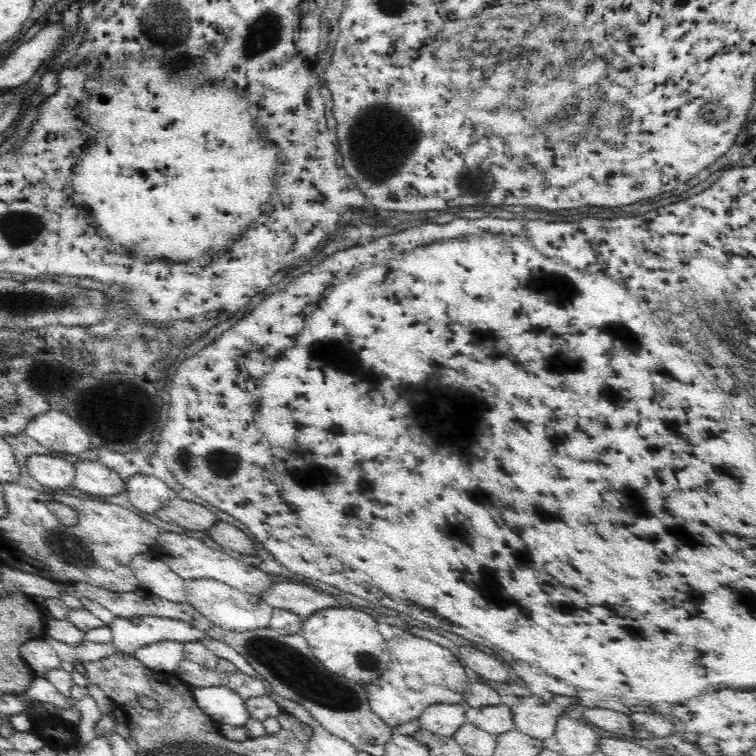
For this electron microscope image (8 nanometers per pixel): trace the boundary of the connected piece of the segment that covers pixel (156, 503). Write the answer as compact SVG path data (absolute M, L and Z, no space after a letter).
M153 475L130 476L124 480L124 490L132 506L138 508L139 512L151 515L166 506L174 494L162 480Z

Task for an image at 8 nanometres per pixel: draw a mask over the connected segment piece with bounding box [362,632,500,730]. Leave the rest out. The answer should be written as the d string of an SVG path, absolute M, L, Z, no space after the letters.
M408 632L394 636L387 641L391 654L391 663L384 675L362 689L368 697L372 712L382 719L390 729L418 719L429 706L435 704L466 704L470 708L480 708L500 704L500 695L496 690L482 683L468 682L468 674L464 674L464 666L454 658L446 648L428 642L424 638L416 638Z

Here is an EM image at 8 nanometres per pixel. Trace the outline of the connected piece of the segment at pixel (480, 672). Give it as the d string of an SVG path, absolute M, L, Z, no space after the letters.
M460 646L460 652L462 652L462 662L466 666L470 666L476 672L476 676L480 676L484 680L492 680L492 682L510 683L502 662L498 662L496 658L484 654L476 648L470 648L470 646Z

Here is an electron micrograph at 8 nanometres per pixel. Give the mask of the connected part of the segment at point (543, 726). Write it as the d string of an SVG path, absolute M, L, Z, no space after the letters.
M511 706L515 729L538 740L546 740L555 733L556 716L546 706Z

